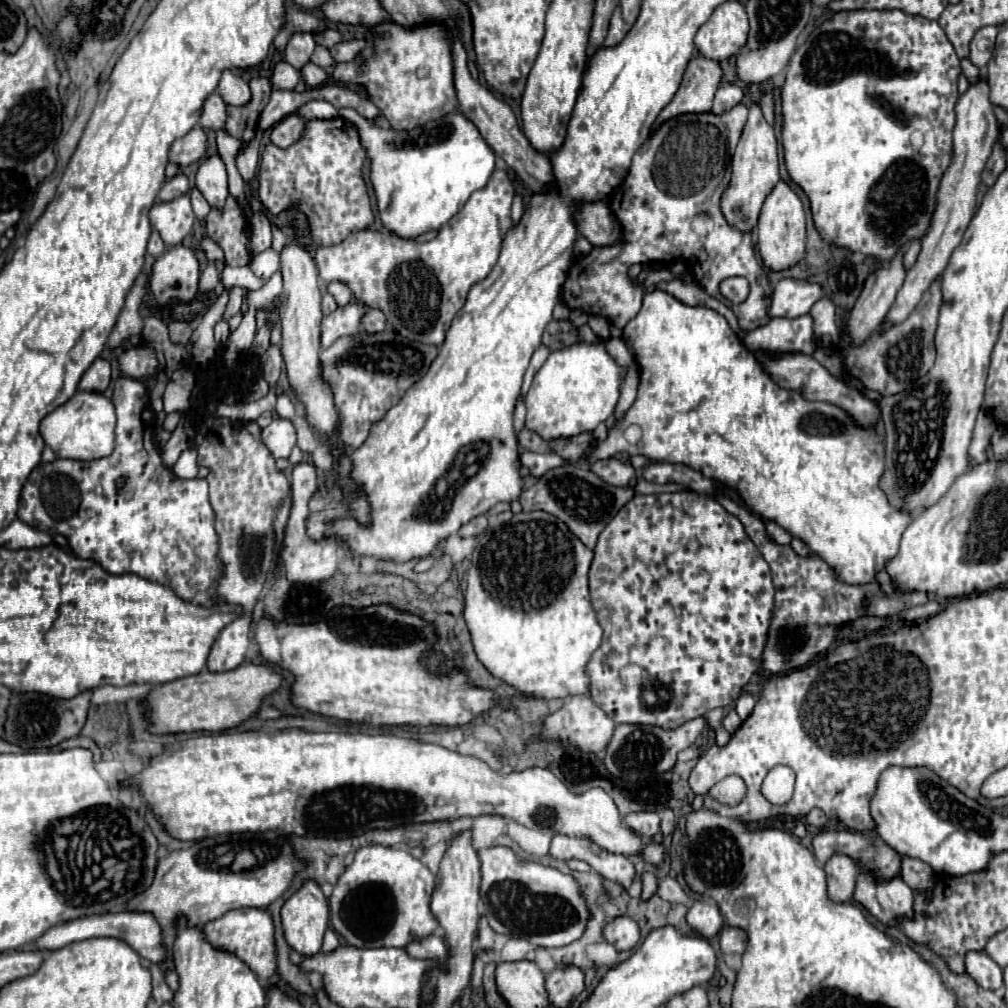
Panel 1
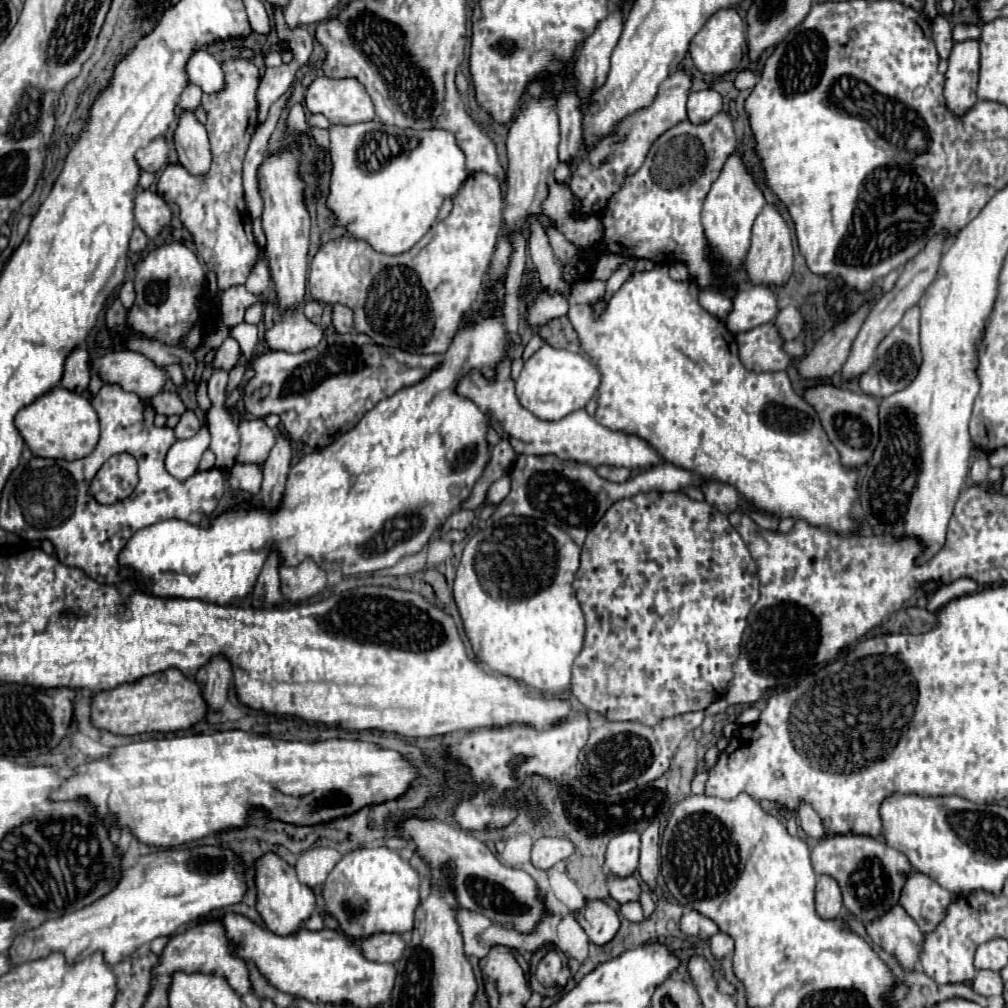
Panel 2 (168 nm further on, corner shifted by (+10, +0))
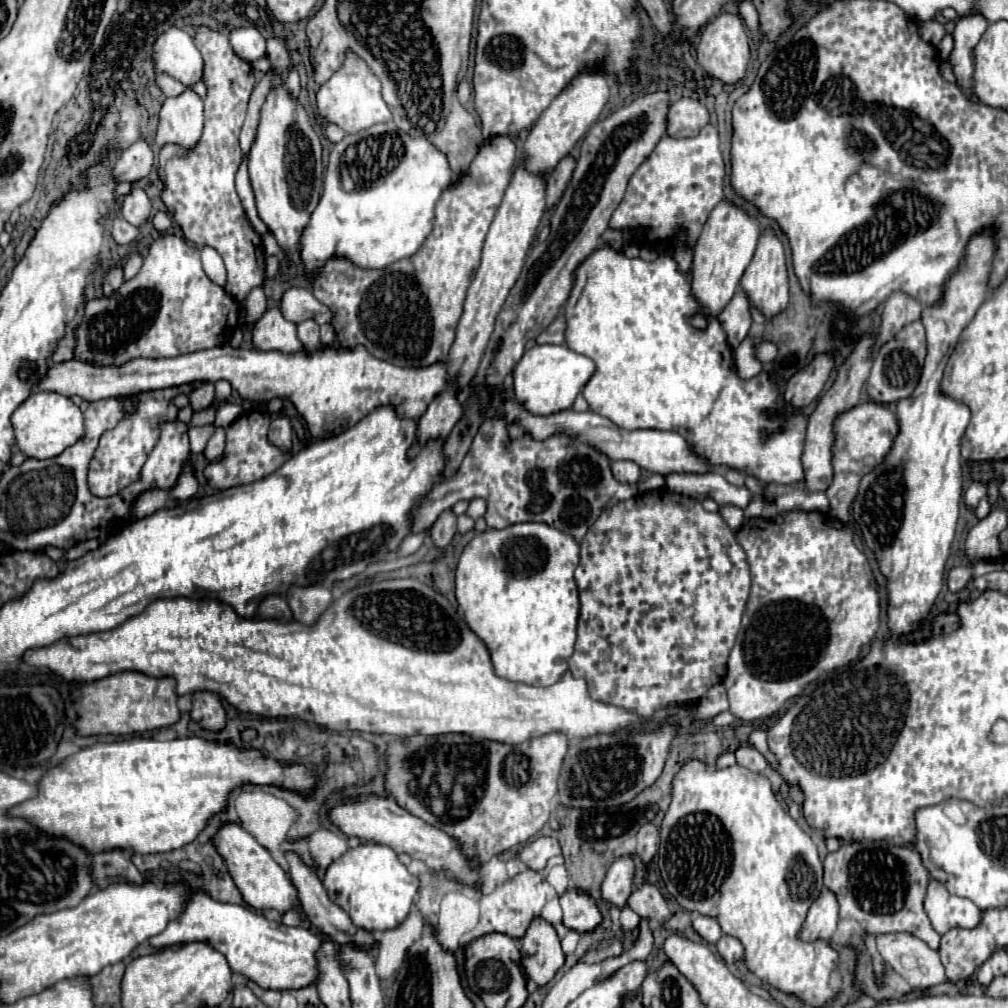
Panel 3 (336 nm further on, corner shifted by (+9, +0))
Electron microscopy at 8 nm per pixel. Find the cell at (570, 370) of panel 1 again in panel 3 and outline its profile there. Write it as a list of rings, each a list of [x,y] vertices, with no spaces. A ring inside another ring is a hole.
[[[534,345],[524,351],[524,357],[516,363],[514,399],[532,415],[552,415],[570,409],[576,395],[594,373],[594,363],[586,355],[570,351],[566,345]]]

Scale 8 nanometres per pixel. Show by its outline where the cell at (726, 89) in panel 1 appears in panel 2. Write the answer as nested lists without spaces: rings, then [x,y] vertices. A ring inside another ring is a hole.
[[[703,89],[703,91],[689,93],[689,101],[687,101],[689,121],[693,121],[693,123],[709,121],[721,109],[723,109],[723,97],[717,91]]]

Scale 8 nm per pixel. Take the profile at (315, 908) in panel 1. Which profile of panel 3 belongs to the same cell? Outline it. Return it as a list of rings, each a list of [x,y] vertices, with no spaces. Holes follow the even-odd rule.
[[[224,823],[212,837],[212,843],[224,859],[228,873],[240,889],[244,901],[254,909],[278,909],[280,913],[298,905],[298,891],[288,879],[286,871],[272,859],[272,855],[238,823]]]

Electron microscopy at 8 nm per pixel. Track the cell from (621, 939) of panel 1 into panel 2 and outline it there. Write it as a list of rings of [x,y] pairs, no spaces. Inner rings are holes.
[[[589,901],[585,909],[577,911],[577,921],[595,945],[607,945],[621,927],[617,911],[603,901]]]

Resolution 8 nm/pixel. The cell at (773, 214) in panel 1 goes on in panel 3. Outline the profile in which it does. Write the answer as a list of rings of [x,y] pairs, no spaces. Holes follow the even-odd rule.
[[[764,231],[764,235],[758,241],[754,259],[746,267],[742,281],[740,281],[742,291],[748,295],[750,303],[766,317],[772,319],[778,313],[782,313],[788,305],[788,273],[786,273],[786,257],[784,257],[784,247],[780,239],[774,235],[774,231]]]

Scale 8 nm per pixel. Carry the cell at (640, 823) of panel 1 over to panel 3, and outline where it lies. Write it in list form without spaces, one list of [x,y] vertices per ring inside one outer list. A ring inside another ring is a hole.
[[[624,855],[616,859],[602,883],[602,899],[610,907],[624,909],[626,901],[634,889],[634,873],[636,873],[636,861],[632,855]]]

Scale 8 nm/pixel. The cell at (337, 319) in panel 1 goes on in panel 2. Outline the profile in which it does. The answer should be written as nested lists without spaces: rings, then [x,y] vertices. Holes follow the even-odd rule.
[[[297,309],[295,313],[285,313],[275,321],[275,327],[265,331],[267,343],[271,345],[271,349],[281,349],[287,353],[301,353],[307,351],[315,345],[319,345],[319,341],[323,339],[325,331],[311,323],[301,309]]]

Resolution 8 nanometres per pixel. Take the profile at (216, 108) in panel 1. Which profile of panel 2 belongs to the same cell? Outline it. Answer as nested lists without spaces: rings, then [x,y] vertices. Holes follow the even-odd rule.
[[[187,85],[187,89],[183,91],[181,95],[181,109],[183,111],[195,111],[197,107],[201,107],[201,97],[203,97],[203,91],[197,87],[197,85]]]

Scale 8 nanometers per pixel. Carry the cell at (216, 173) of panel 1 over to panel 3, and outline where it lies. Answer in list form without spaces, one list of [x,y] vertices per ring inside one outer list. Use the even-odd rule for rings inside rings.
[[[186,87],[186,91],[180,93],[180,97],[166,97],[160,109],[158,133],[154,143],[162,147],[168,141],[178,141],[182,143],[182,147],[192,149],[202,137],[202,113],[202,99],[194,93],[192,87]]]

